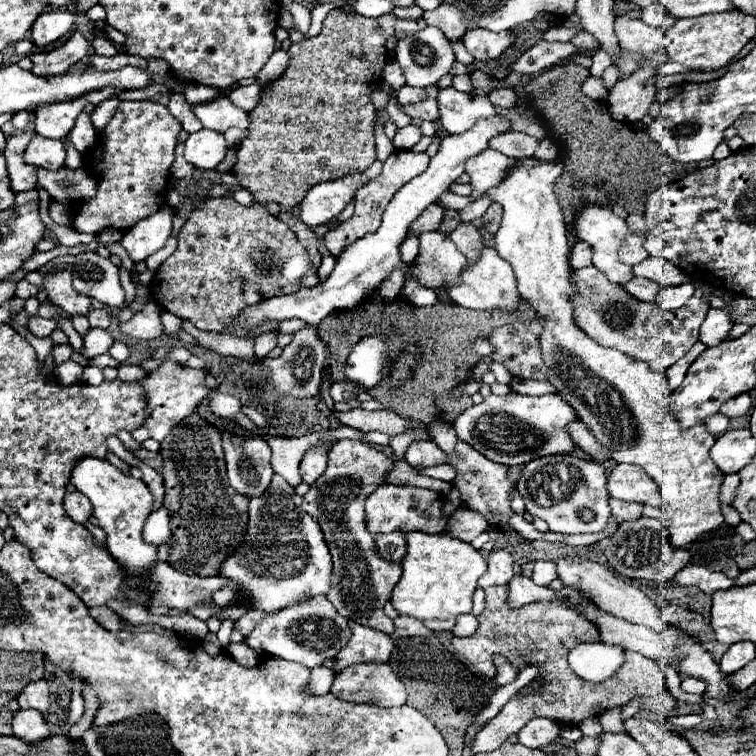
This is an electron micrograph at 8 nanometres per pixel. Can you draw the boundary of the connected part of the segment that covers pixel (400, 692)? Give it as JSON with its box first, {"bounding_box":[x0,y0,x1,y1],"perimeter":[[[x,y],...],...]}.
{"bounding_box":[331,662,405,706],"perimeter":[[[361,662],[347,666],[335,676],[331,692],[353,702],[375,702],[379,706],[405,704],[405,686],[393,674],[389,662]]]}

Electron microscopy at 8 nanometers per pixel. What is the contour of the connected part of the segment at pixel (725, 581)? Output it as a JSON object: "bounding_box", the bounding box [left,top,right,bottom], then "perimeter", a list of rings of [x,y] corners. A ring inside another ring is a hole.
{"bounding_box":[673,564,733,594],"perimeter":[[[687,564],[683,570],[679,570],[673,582],[681,586],[697,586],[705,594],[713,594],[715,590],[725,590],[733,586],[733,580],[727,578],[725,574],[713,572],[705,566],[695,566],[695,564]]]}

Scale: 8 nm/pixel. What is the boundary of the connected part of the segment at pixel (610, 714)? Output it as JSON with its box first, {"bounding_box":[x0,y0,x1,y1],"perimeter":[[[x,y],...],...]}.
{"bounding_box":[597,708,623,732],"perimeter":[[[609,708],[601,716],[597,716],[599,724],[607,732],[623,732],[623,720],[621,720],[621,710],[623,708]]]}

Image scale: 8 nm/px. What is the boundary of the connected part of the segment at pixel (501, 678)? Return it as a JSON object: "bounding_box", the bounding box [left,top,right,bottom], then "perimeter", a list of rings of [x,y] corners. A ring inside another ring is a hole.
{"bounding_box":[493,654,517,686],"perimeter":[[[495,654],[495,656],[493,656],[493,664],[495,664],[495,668],[497,668],[495,682],[497,682],[499,686],[505,686],[505,684],[509,684],[509,682],[515,680],[515,676],[517,676],[517,668],[507,660],[507,656],[503,656],[503,654]]]}

